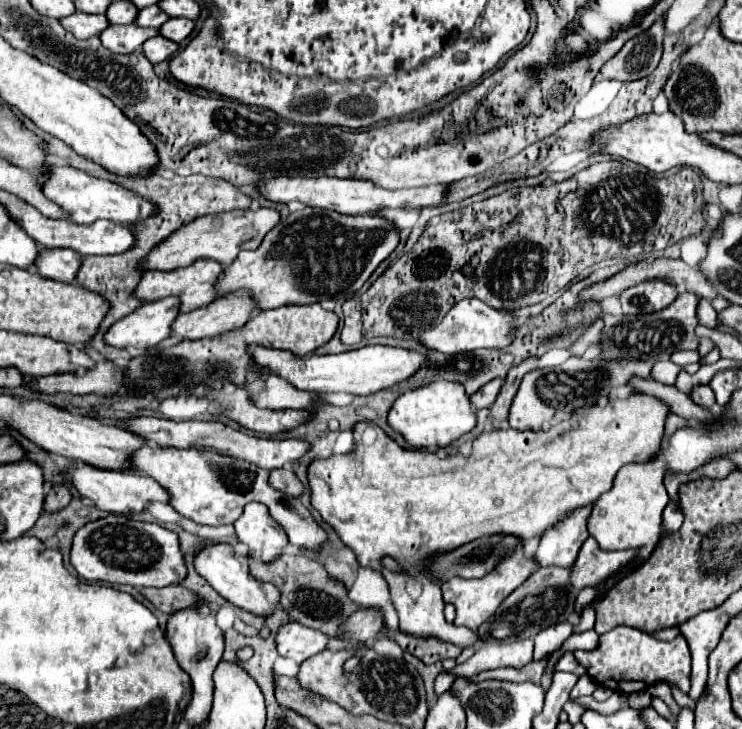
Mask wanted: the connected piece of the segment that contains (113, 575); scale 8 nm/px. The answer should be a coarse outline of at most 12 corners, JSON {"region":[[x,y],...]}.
{"region":[[114,514],[74,534],[80,578],[164,588],[186,576],[178,536]]}

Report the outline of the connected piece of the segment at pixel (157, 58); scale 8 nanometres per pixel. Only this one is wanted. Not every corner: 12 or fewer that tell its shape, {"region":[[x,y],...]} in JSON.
{"region":[[164,36],[144,42],[144,56],[156,64],[174,56],[178,44]]}

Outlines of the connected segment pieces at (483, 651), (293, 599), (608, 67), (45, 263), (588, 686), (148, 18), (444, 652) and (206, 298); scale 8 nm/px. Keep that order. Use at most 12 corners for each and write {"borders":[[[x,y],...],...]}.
{"borders":[[[532,640],[488,642],[448,674],[472,678],[532,662]],[[288,544],[250,574],[280,590],[296,622],[328,636],[358,606],[342,582]],[[664,20],[628,40],[600,78],[628,82],[660,62]],[[42,248],[34,262],[40,276],[74,282],[80,254]],[[582,676],[572,688],[572,698],[592,694],[598,688],[594,678]],[[158,6],[138,12],[136,26],[160,28],[168,20]],[[388,632],[424,664],[456,658],[462,650],[436,638],[414,638],[402,632]],[[196,260],[170,272],[146,270],[140,302],[180,298],[180,312],[214,302],[222,266]]]}

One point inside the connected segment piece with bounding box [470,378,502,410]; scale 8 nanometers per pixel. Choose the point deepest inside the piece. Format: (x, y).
(487, 394)

